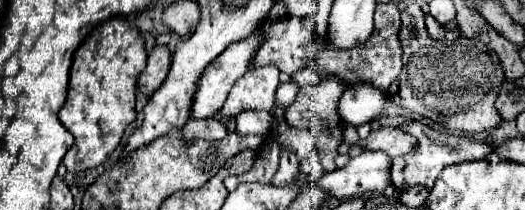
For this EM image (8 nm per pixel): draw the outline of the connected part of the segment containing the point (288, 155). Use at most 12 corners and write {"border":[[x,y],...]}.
{"border":[[281,147],[281,163],[275,185],[293,183],[299,161],[293,151]]}

